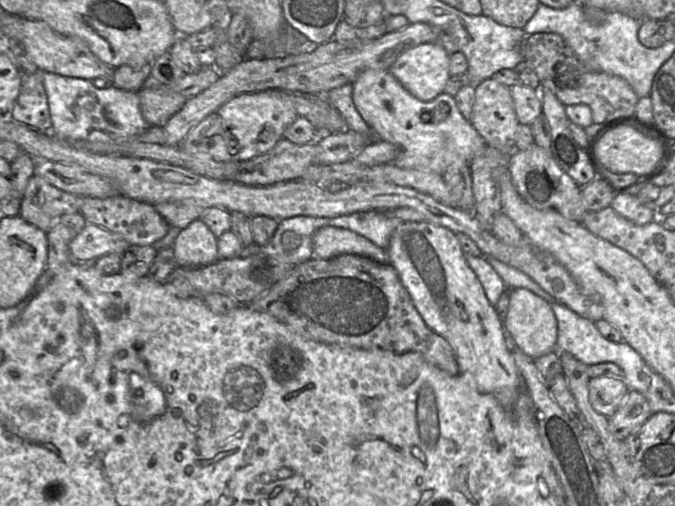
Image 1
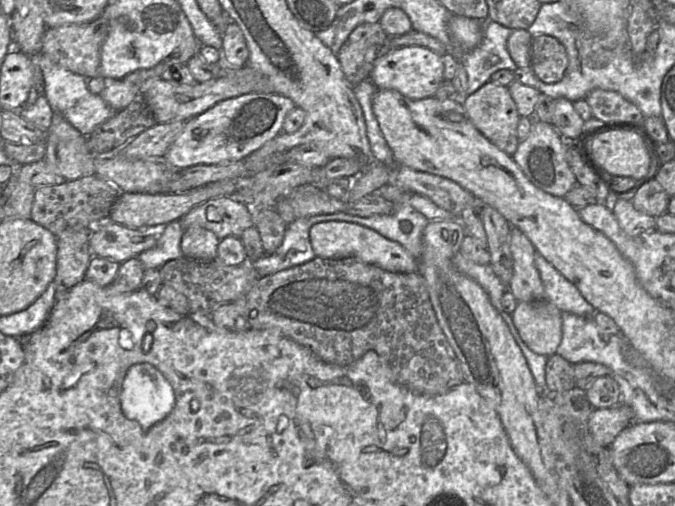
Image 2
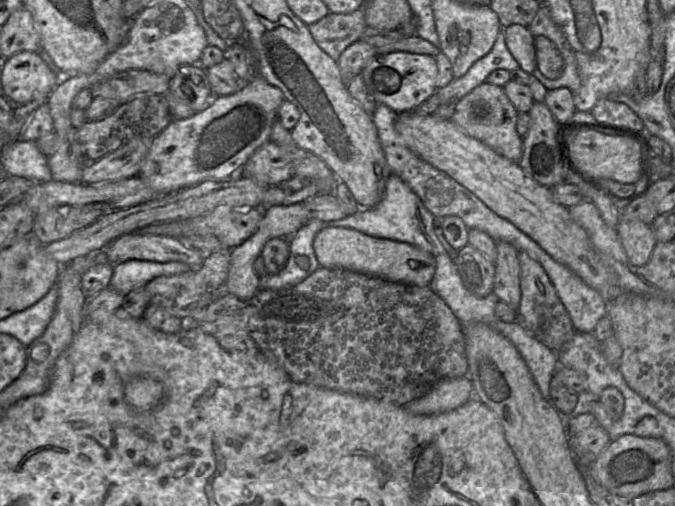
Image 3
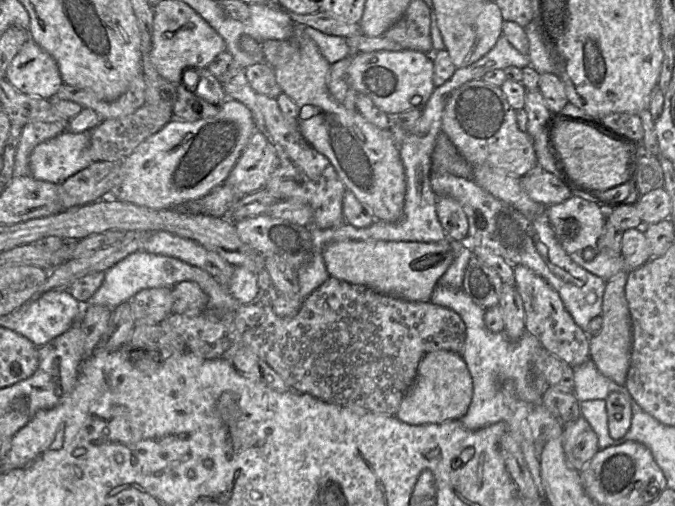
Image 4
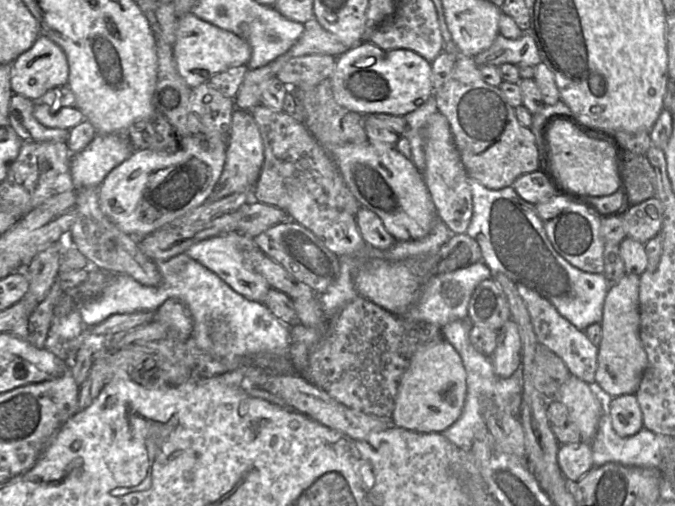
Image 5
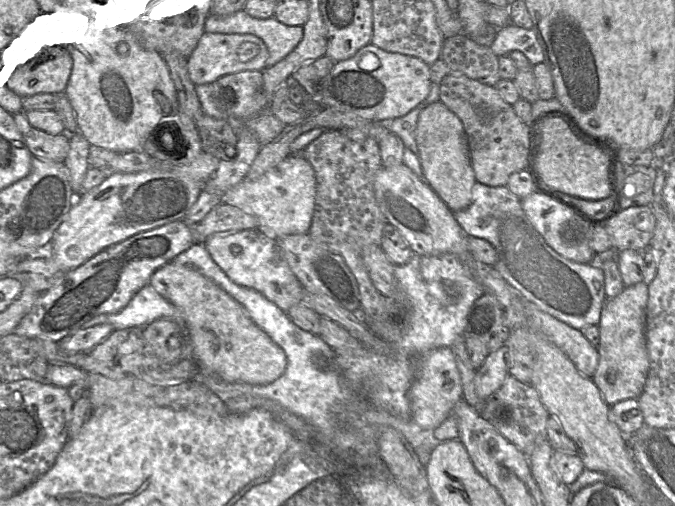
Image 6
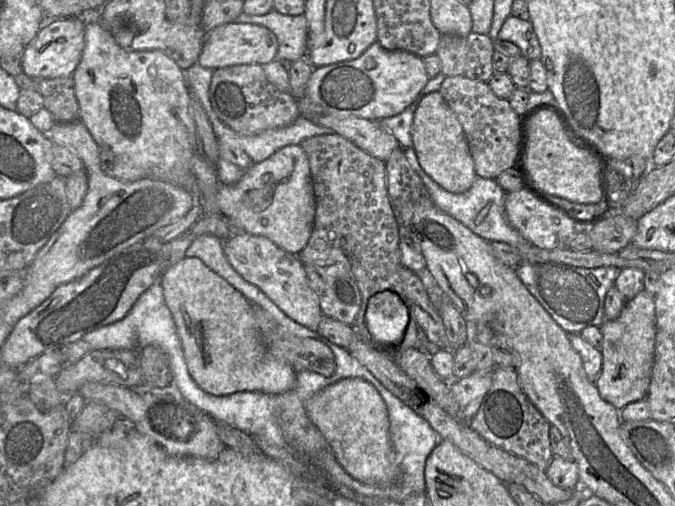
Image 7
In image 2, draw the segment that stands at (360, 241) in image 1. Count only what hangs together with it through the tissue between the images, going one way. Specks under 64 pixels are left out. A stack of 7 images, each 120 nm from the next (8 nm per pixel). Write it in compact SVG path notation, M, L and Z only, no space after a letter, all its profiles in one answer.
M330 221L314 225L309 232L316 257L321 259L356 258L395 273L418 273L419 260L401 244L386 239L374 230L354 223Z

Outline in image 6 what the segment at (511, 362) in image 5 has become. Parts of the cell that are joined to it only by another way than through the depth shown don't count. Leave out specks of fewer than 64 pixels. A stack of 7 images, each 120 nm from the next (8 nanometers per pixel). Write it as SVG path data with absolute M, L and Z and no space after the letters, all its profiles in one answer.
M506 345L490 352L483 364L476 370L474 384L477 396L486 399L498 390L509 374L507 366L508 350Z

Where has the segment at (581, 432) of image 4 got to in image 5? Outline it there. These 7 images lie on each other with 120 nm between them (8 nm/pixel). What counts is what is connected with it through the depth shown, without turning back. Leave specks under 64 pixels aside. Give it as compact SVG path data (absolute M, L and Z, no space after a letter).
M579 441L560 445L557 463L569 483L575 483L593 468L591 444Z

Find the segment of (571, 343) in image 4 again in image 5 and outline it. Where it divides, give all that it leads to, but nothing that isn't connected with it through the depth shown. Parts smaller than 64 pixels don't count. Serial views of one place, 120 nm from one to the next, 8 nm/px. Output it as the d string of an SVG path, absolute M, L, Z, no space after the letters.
M516 283L516 288L527 307L538 343L546 346L552 353L559 357L571 375L587 383L594 383L597 368L597 346L592 344L585 332L578 330L548 300L540 296L537 292L522 283Z

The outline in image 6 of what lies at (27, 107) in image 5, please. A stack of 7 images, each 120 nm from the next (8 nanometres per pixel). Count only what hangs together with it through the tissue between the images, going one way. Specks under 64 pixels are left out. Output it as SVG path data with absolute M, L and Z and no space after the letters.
M23 111L13 116L33 156L53 162L65 162L69 152L70 137L66 132L51 134L40 130L29 123Z

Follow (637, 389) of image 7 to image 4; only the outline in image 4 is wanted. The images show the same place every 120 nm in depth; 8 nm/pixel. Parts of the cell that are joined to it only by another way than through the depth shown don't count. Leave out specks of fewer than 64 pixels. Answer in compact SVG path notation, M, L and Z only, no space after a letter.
M622 272L607 281L601 313L602 329L597 336L589 339L591 360L604 376L619 385L625 385L626 383L632 352L632 322L625 295L627 279L628 273Z

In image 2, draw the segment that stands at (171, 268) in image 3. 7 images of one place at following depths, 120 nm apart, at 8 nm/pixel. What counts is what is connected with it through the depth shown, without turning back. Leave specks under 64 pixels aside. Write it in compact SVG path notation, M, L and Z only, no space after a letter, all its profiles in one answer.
M179 221L171 222L161 229L156 245L135 258L139 258L146 270L159 269L169 261L183 258L181 239L184 232Z

